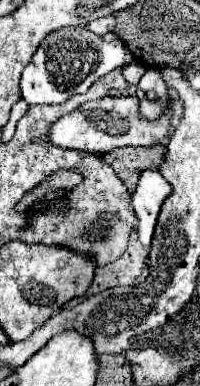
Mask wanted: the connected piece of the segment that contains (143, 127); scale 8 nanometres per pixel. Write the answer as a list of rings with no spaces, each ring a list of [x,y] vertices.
[[[129,95],[129,97],[103,97],[103,99],[97,99],[97,101],[89,101],[89,103],[79,105],[73,113],[67,113],[65,117],[59,117],[49,127],[47,141],[55,147],[65,147],[65,149],[109,153],[111,149],[117,149],[117,147],[155,145],[159,139],[167,137],[173,107],[169,107],[169,111],[153,123],[139,119],[137,111],[139,111],[139,99],[135,95]]]

